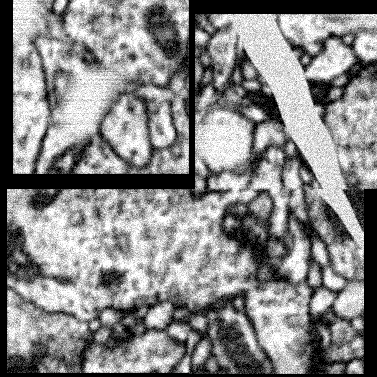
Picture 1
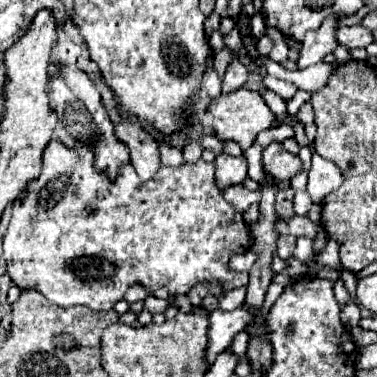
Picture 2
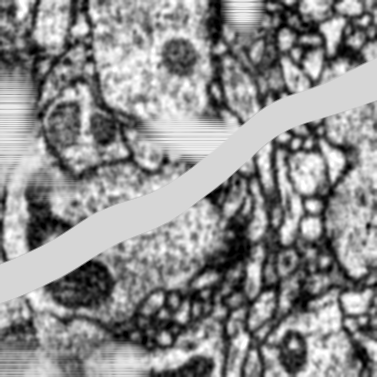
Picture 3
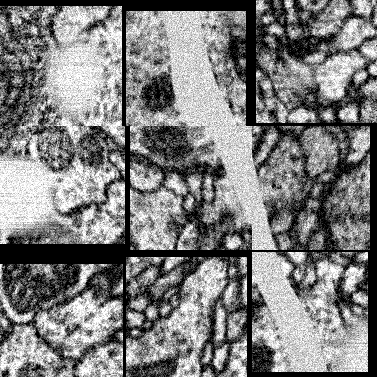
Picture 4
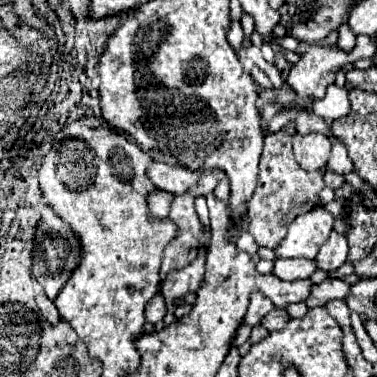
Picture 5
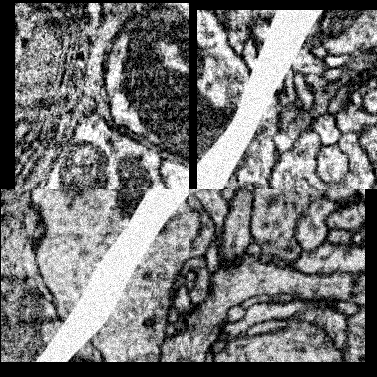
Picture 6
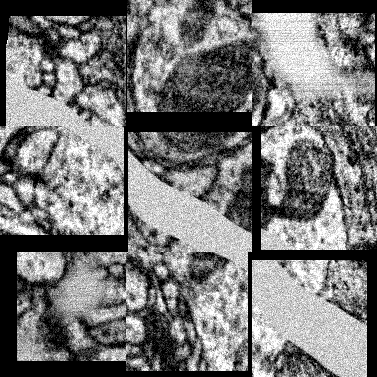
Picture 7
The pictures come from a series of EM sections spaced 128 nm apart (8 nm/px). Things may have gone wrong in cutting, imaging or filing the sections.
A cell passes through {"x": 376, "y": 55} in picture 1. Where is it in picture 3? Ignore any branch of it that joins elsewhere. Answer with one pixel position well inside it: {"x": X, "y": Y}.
{"x": 350, "y": 6}

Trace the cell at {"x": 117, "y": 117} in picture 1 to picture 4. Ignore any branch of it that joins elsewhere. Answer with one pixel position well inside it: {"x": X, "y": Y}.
{"x": 141, "y": 177}

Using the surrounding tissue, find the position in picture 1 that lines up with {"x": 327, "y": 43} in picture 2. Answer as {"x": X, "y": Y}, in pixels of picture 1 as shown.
{"x": 350, "y": 45}

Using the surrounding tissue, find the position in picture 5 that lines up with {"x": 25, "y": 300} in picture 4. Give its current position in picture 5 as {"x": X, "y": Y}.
{"x": 53, "y": 282}

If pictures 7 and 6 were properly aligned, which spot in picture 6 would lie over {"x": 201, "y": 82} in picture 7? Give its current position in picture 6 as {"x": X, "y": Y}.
{"x": 182, "y": 98}

